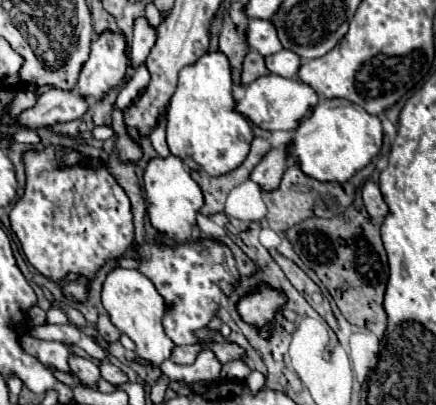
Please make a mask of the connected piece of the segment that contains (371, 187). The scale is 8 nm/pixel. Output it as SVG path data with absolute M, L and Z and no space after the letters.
M365 181L363 185L363 203L371 217L385 217L387 215L387 203L383 201L383 195L379 191L379 185L373 181Z

